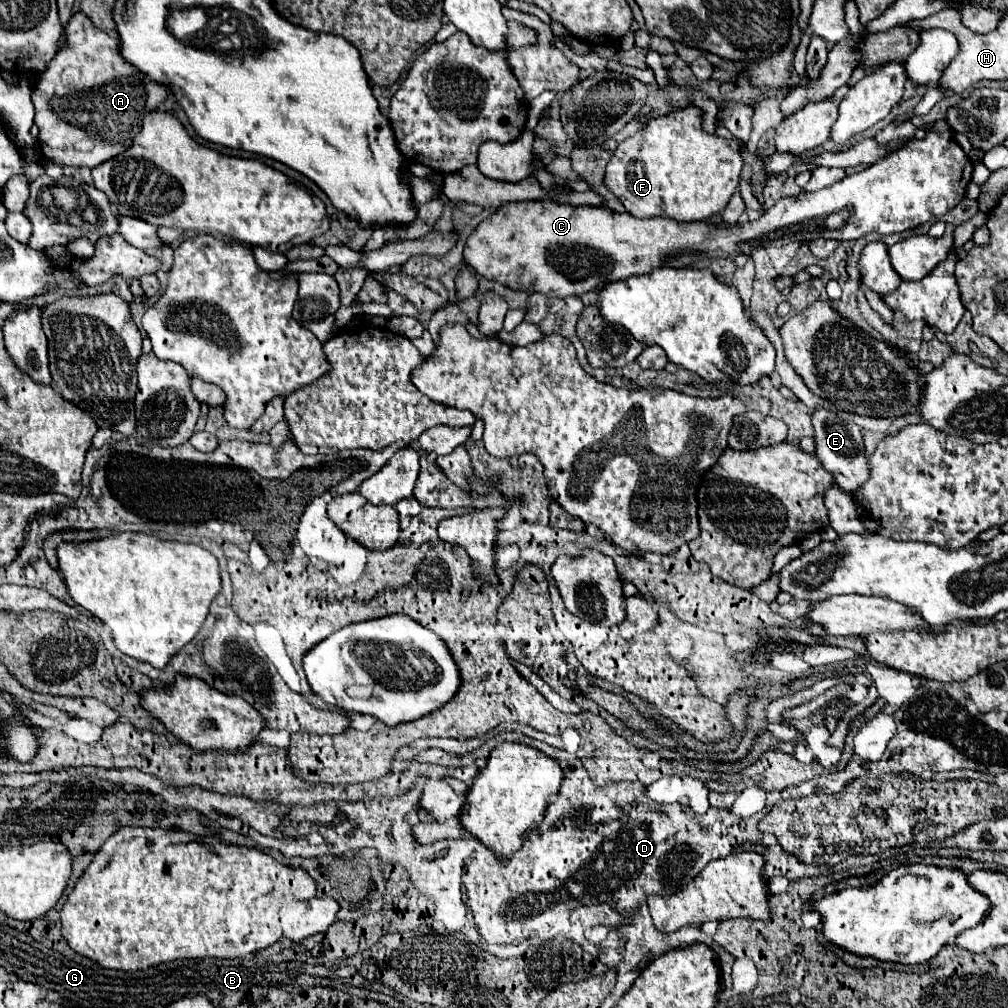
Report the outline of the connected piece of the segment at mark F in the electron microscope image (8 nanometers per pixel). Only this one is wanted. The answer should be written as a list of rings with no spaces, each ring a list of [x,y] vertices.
[[[689,106],[665,116],[649,118],[645,126],[631,138],[623,140],[611,162],[607,164],[605,184],[613,190],[613,194],[623,202],[629,214],[635,218],[673,218],[675,222],[693,222],[705,220],[717,212],[721,212],[741,180],[741,142],[739,140],[725,140],[717,134],[707,134],[703,130],[703,110],[697,106]]]

